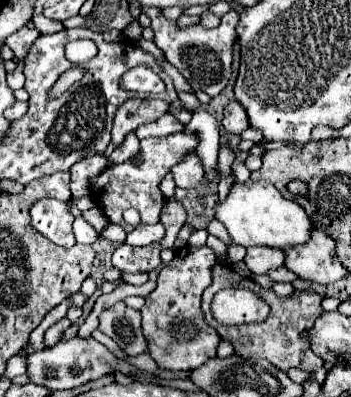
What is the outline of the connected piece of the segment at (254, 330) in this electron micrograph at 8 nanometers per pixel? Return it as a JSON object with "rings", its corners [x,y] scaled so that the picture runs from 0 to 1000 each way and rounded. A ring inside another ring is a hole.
{"rings":[[[613,662],[607,668],[607,713],[601,723],[584,728],[578,738],[578,783],[584,783],[584,798],[595,809],[595,819],[613,824],[613,834],[641,854],[641,859],[658,859],[664,864],[664,879],[675,894],[698,899],[698,904],[761,904],[772,909],[783,924],[795,924],[801,935],[818,935],[829,924],[852,924],[852,929],[869,929],[869,935],[903,935],[920,924],[920,909],[886,884],[880,874],[880,859],[875,854],[858,854],[858,839],[869,829],[886,829],[903,793],[920,788],[915,778],[915,758],[920,758],[920,743],[897,738],[897,733],[840,733],[835,743],[823,748],[795,748],[783,743],[772,728],[749,728],[738,713],[726,713],[715,703],[715,713],[698,708],[698,723],[709,723],[715,733],[732,733],[749,743],[749,753],[772,768],[772,793],[755,814],[715,814],[715,819],[681,819],[681,824],[647,824],[647,819],[630,819],[618,814],[607,798],[601,798],[601,748],[613,743],[613,733],[624,728],[641,728],[641,723],[692,723],[692,698],[675,693],[664,678],[652,683],[647,668],[635,662]]]}

